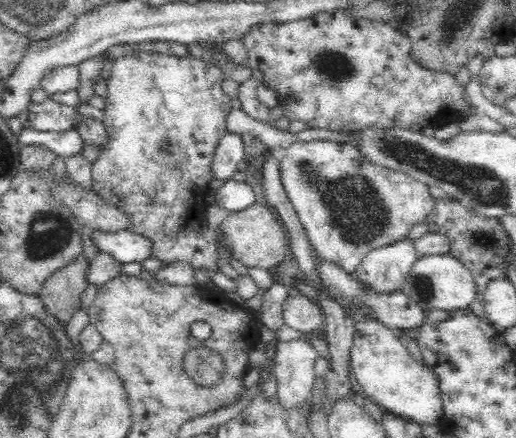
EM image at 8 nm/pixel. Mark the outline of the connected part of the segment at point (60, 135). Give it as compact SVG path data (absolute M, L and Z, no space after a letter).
M23 128L17 137L21 146L43 145L64 159L81 154L84 147L84 142L76 128L67 131L35 131L31 128Z

